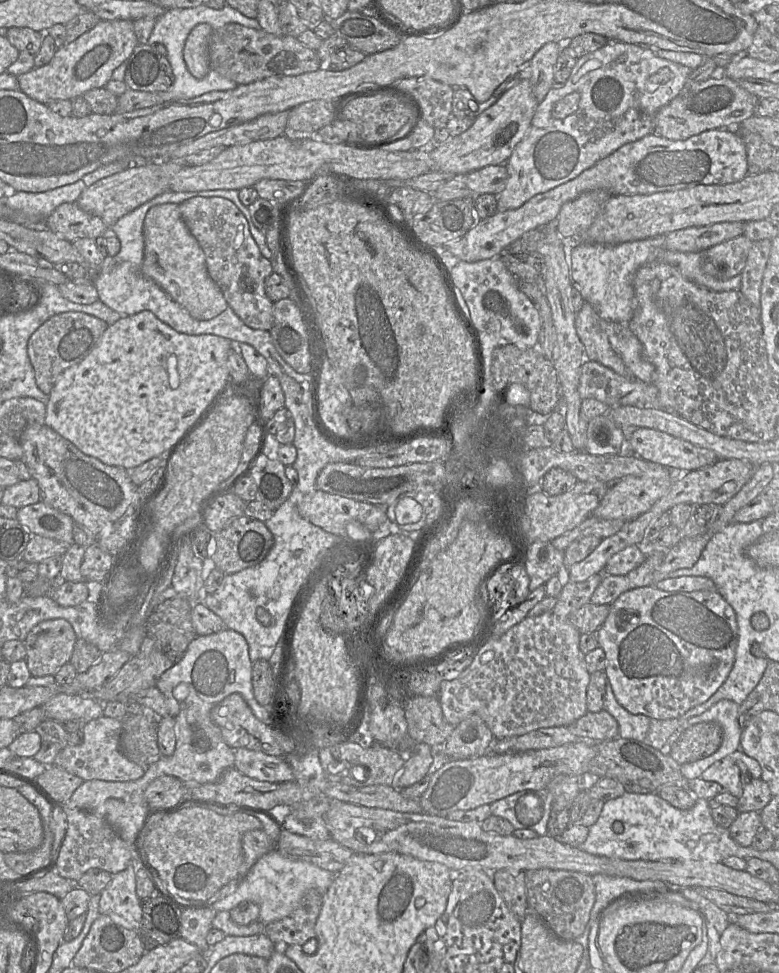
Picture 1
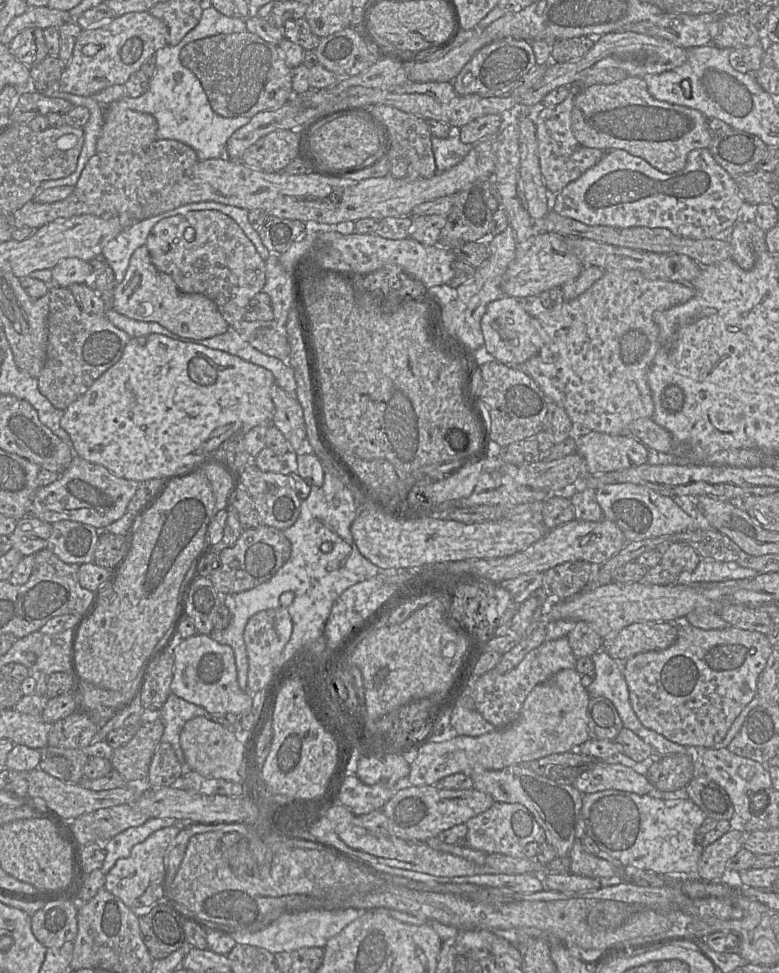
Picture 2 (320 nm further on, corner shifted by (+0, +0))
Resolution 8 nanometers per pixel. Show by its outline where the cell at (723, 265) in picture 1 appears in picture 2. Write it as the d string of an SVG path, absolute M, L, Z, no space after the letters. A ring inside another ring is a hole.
M638 270L605 271L600 279L577 298L571 300L565 299L560 306L553 308L552 310L544 311L535 317L540 325L540 334L543 339L543 345L536 355L516 367L534 380L545 395L547 402L548 400L554 401L566 411L574 429L580 429L581 431L595 431L610 435L625 435L625 431L627 431L628 426L633 421L639 418L650 418L653 414L654 404L648 384L648 372L661 344L655 315L658 312L687 302L694 294L695 290L691 283L650 279Z

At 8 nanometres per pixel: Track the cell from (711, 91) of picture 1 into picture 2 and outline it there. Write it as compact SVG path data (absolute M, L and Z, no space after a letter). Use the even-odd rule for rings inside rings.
M639 76L576 91L571 121L572 132L583 146L603 151L625 150L666 174L681 171L689 153L707 148L712 139L708 118L703 113L655 99L643 77Z

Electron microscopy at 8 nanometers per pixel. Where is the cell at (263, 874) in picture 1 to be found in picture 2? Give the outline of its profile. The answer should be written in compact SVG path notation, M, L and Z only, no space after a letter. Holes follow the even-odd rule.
M357 908L342 910L310 909L296 913L284 913L271 924L256 932L229 933L238 944L247 944L264 948L272 954L291 952L302 947L324 948L332 937L340 933L348 924L359 918L365 911Z

